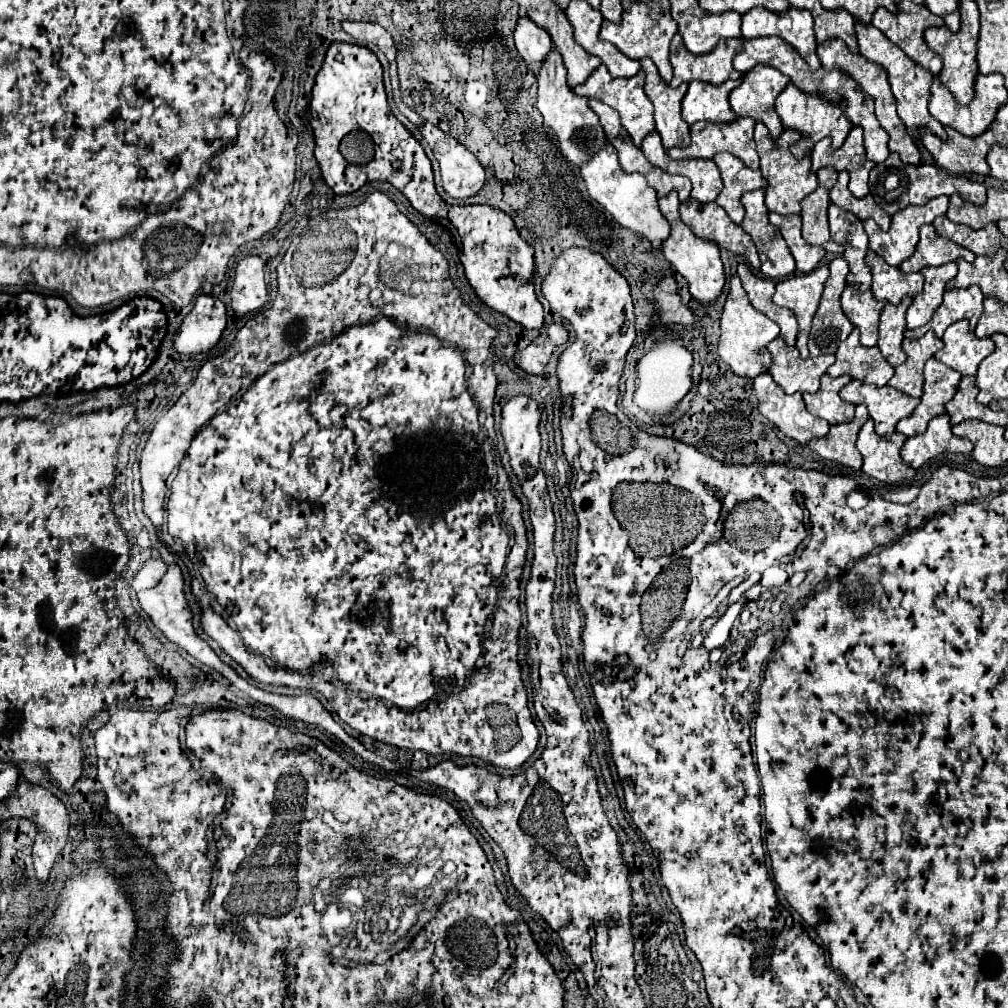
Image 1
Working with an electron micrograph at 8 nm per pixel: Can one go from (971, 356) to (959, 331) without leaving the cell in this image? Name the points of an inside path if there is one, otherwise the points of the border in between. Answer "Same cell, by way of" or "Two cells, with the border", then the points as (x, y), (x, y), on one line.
Same cell, by way of (969, 344)

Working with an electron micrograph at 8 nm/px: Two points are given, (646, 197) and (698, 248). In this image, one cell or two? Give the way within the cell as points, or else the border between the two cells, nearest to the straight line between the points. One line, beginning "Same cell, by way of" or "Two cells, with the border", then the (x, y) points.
Two cells, with the border (658, 197), (659, 209), (670, 225), (669, 236), (660, 246), (660, 250)

